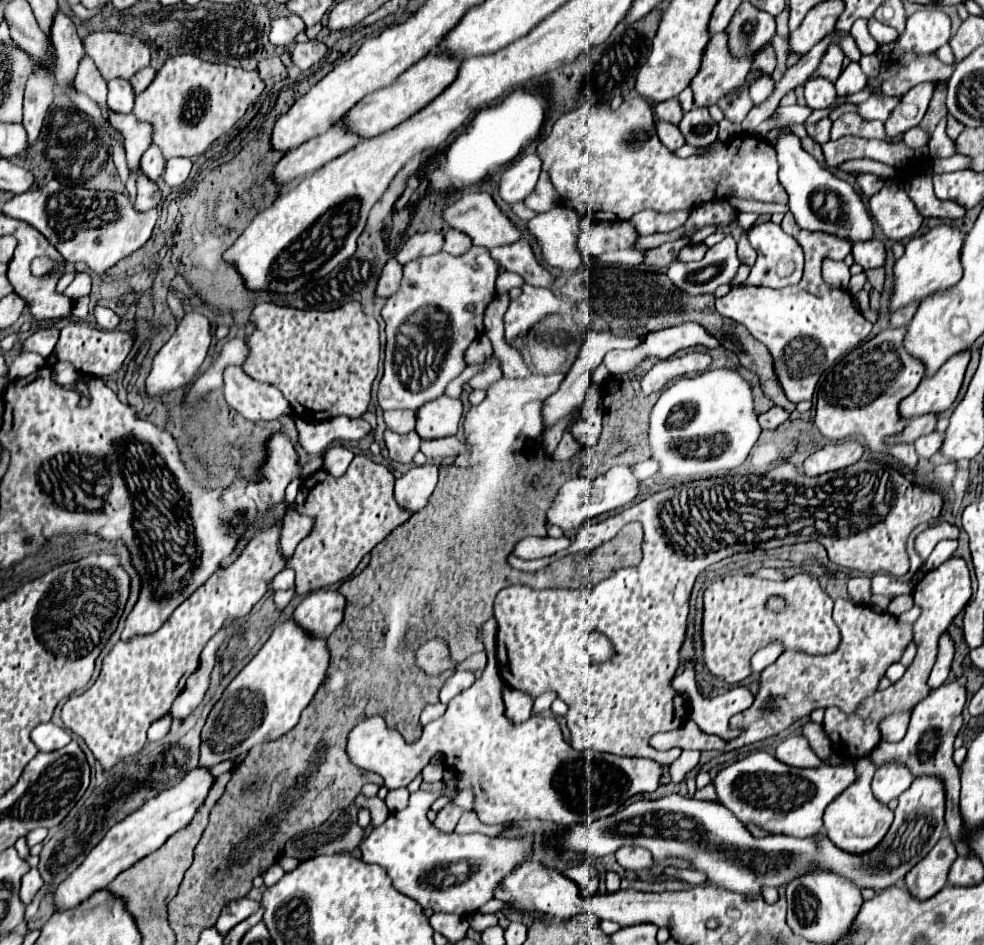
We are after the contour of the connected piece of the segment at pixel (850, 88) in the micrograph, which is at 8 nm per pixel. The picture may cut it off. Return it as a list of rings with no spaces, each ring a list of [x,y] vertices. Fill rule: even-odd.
[[[850,62],[846,66],[846,70],[840,74],[840,78],[836,80],[836,90],[838,90],[838,96],[848,96],[848,94],[854,94],[854,92],[860,92],[864,86],[866,86],[866,74],[862,72],[860,64],[856,62]]]

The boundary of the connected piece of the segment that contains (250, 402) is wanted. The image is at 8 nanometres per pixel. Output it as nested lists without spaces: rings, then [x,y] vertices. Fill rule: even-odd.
[[[228,366],[224,372],[224,398],[248,420],[278,420],[292,414],[290,402],[272,384],[256,382],[240,366]]]

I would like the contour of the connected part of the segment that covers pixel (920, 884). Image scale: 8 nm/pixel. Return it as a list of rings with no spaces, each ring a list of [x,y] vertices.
[[[944,836],[938,840],[938,844],[926,854],[908,874],[906,874],[906,886],[908,890],[920,898],[928,900],[930,896],[938,894],[944,884],[948,882],[948,872],[952,862],[956,860],[956,846],[950,836]]]

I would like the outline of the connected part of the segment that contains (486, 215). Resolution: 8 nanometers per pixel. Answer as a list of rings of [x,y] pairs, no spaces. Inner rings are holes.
[[[474,192],[474,194],[464,194],[460,200],[456,200],[452,206],[448,206],[442,212],[442,220],[454,228],[460,230],[462,234],[468,234],[472,238],[474,246],[484,246],[484,248],[494,248],[494,246],[506,246],[512,244],[520,238],[520,232],[516,226],[500,212],[496,202],[488,192]]]

